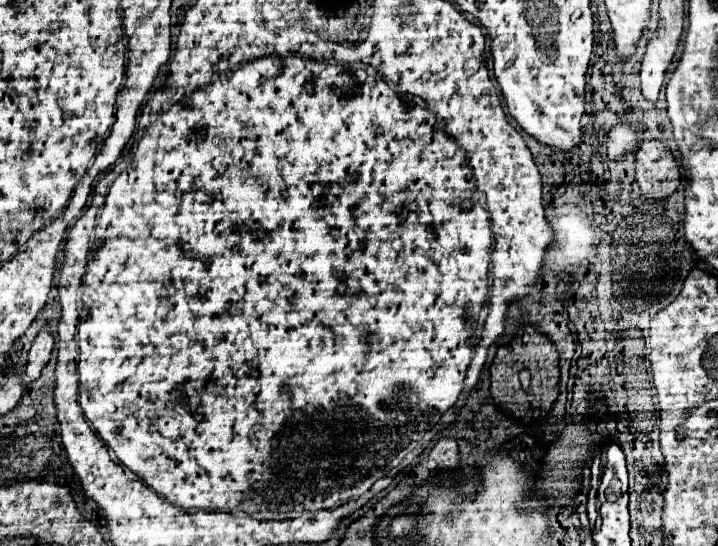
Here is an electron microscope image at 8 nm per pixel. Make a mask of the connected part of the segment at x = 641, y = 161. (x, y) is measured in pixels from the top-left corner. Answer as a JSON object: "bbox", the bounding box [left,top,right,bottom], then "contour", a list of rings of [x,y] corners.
{"bbox":[635,140,681,200],"contour":[[[643,140],[635,154],[637,184],[647,200],[663,200],[681,184],[681,166],[661,140]]]}

